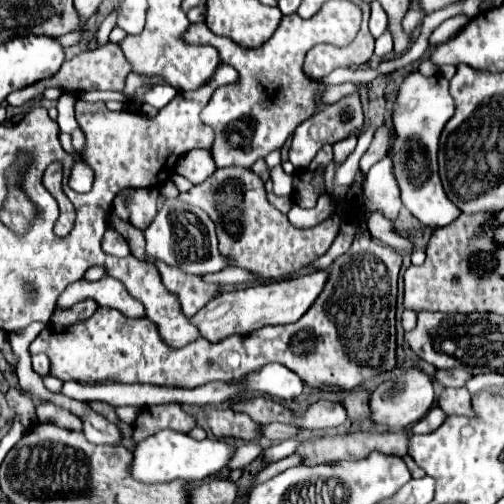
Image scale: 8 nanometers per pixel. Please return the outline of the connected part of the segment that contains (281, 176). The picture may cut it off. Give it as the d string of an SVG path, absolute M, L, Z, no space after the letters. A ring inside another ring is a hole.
M275 167L271 171L273 179L273 193L275 195L291 195L293 193L293 177L287 175L281 167Z

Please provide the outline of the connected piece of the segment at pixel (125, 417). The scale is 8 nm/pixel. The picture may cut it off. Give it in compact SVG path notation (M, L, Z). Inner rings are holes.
M129 405L129 407L117 407L119 419L121 419L123 423L127 423L127 425L133 425L133 421L137 419L139 413L141 413L141 407L133 407L133 405Z

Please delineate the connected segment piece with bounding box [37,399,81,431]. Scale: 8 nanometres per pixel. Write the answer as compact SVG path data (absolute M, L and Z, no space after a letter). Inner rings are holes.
M41 401L37 403L37 419L41 423L55 423L55 425L61 425L65 429L73 429L73 431L79 431L81 429L81 421L77 415L69 413L67 409L63 407L57 407L55 403L51 401Z

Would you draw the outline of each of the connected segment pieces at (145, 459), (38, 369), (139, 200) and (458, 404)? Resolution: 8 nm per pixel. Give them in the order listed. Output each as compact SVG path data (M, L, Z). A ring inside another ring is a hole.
M161 431L149 441L141 441L133 449L133 477L147 483L163 483L173 479L185 479L185 481L201 481L205 477L211 477L227 467L227 463L233 459L237 447L229 445L221 439L203 439L197 441L185 433L173 433L173 431Z
M33 355L33 371L35 373L39 373L41 377L45 377L45 375L51 373L49 369L51 369L49 357L45 357L45 355Z
M139 188L125 189L123 193L129 193L129 213L131 213L131 225L139 227L141 231L153 221L157 209L159 209L159 191L157 189Z
M465 387L461 389L443 389L439 397L439 407L451 417L451 415L465 415L473 417L473 407L471 407L471 395Z

